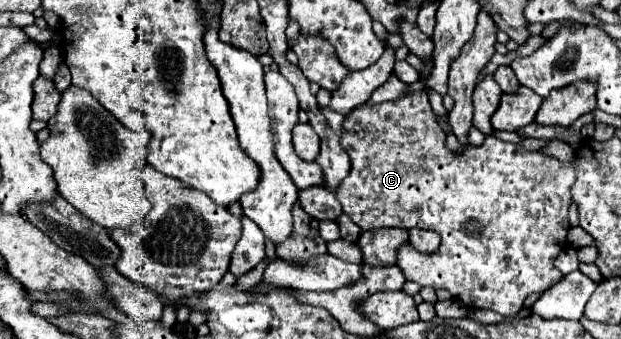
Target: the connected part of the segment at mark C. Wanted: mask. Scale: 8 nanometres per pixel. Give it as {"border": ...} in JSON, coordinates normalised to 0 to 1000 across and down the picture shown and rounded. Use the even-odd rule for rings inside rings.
{"border":[[[671,268],[652,292],[639,292],[639,298],[620,298],[610,310],[578,310],[575,322],[565,327],[565,386],[552,381],[549,398],[549,428],[556,434],[556,445],[565,463],[565,510],[549,534],[549,546],[543,552],[539,575],[552,605],[552,628],[562,634],[568,646],[572,664],[578,664],[585,681],[601,681],[601,676],[614,676],[618,670],[639,673],[678,673],[697,676],[710,693],[710,723],[704,740],[697,746],[675,746],[665,735],[665,723],[649,723],[643,729],[643,764],[636,770],[636,782],[643,794],[649,794],[652,823],[675,835],[678,847],[697,847],[697,853],[720,853],[729,876],[736,876],[739,888],[746,888],[752,906],[771,906],[771,912],[791,912],[810,935],[826,935],[839,917],[842,888],[855,870],[855,864],[874,864],[878,853],[884,853],[890,835],[897,835],[907,811],[903,799],[897,799],[890,788],[890,758],[897,746],[907,740],[907,729],[913,723],[913,687],[916,687],[916,646],[913,646],[913,617],[919,605],[919,546],[926,540],[926,493],[916,475],[900,475],[894,463],[884,463],[871,445],[855,451],[845,445],[839,428],[826,428],[826,422],[813,422],[800,404],[781,404],[775,434],[765,440],[752,440],[749,451],[729,451],[717,434],[717,386],[707,375],[707,363],[700,357],[700,333],[694,322],[691,286],[684,268]]]}

